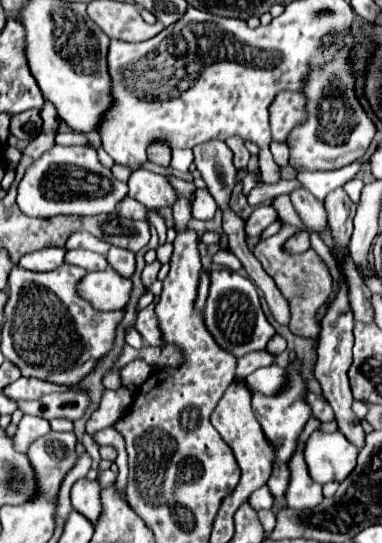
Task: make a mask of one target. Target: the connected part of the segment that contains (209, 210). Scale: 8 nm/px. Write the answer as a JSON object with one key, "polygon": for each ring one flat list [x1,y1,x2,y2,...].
{"polygon":[[198,188,196,190,196,198,192,204,192,216,198,220,210,220,216,212,216,200,212,198,212,194,206,188]]}

